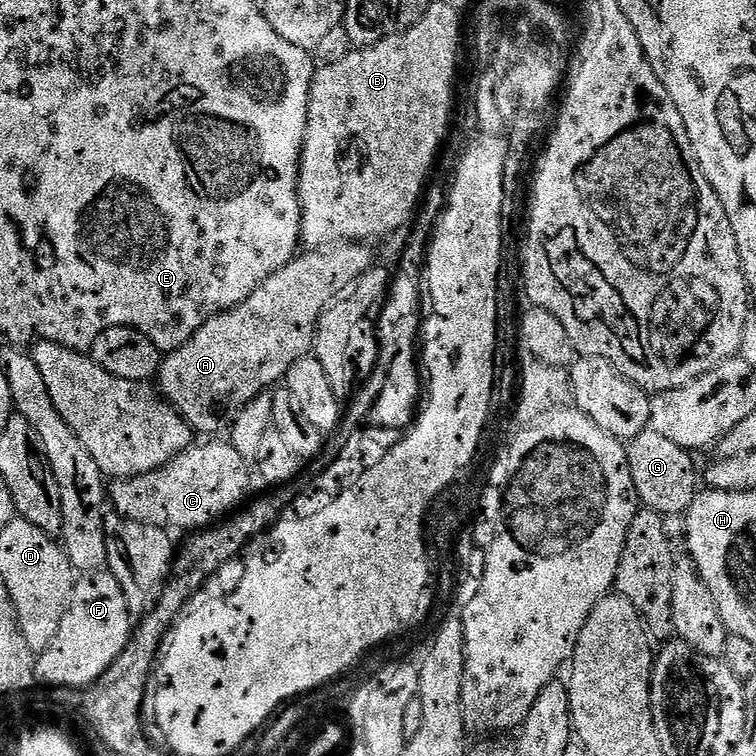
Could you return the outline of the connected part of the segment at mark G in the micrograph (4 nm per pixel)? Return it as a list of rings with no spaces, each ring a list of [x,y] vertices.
[[[650,426],[644,429],[642,434],[635,436],[627,445],[630,462],[630,470],[634,478],[634,486],[637,487],[639,503],[647,511],[659,512],[665,518],[679,517],[687,513],[692,499],[697,494],[698,468],[692,461],[693,453],[689,449],[670,442],[670,438],[662,438]]]

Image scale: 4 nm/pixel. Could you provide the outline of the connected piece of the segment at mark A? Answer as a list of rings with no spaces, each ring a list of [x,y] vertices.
[[[340,241],[324,249],[306,250],[304,254],[294,256],[290,263],[272,274],[243,302],[210,317],[181,348],[175,348],[161,359],[158,373],[160,395],[197,433],[220,432],[223,428],[225,431],[249,402],[279,385],[291,366],[311,353],[316,327],[325,309],[373,267],[374,260],[368,247],[362,242]]]

